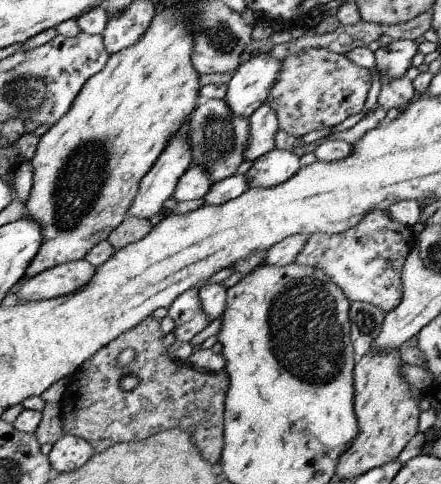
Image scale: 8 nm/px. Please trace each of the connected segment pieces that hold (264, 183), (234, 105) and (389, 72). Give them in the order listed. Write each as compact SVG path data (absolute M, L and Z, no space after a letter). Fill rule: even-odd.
M273 148L259 156L245 172L247 189L271 188L289 180L300 168L299 158L291 150Z
M258 54L237 66L227 83L225 100L231 115L248 118L267 99L281 70L281 60Z
M392 40L387 46L381 46L373 52L375 56L375 72L377 76L391 76L401 78L405 70L411 65L411 58L415 56L416 45L409 40Z

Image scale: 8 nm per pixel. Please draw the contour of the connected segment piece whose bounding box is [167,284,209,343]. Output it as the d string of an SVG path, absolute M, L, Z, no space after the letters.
M203 284L185 290L167 308L167 316L173 322L175 341L188 342L209 324L209 318L199 306L198 289Z

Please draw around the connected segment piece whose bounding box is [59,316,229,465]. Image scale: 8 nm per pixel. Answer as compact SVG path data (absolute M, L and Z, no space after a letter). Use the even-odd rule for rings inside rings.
M147 316L134 328L99 348L73 372L59 400L61 432L85 440L94 453L101 453L121 442L141 441L163 430L179 428L193 433L194 446L203 460L215 465L219 463L223 448L223 398L229 388L227 374L225 370L197 372L186 361L171 359L162 343L164 334L159 323ZM126 349L132 349L135 358L127 366L115 366L117 354ZM129 374L136 376L138 384L129 391L121 390L119 381Z

